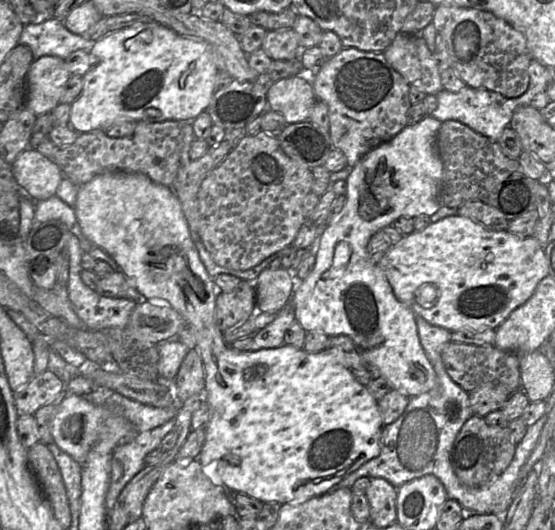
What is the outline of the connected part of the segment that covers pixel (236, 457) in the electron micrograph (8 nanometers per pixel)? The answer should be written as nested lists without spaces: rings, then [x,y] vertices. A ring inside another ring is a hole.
[[[106,172],[78,188],[74,211],[83,235],[95,246],[109,254],[118,265],[118,271],[126,275],[135,285],[142,300],[154,300],[168,303],[178,311],[184,321],[194,331],[197,350],[203,361],[205,370],[204,399],[210,408],[210,422],[206,429],[206,438],[198,457],[204,474],[213,484],[228,487],[232,491],[244,493],[264,503],[277,502],[304,503],[307,500],[322,496],[333,491],[334,486],[362,465],[376,458],[380,454],[380,437],[384,427],[377,401],[369,393],[367,387],[361,385],[353,376],[352,371],[344,367],[336,358],[336,350],[324,349],[316,353],[309,353],[291,345],[283,344],[277,348],[263,348],[258,351],[238,352],[230,347],[224,339],[224,333],[218,328],[215,320],[216,298],[218,291],[214,279],[208,274],[199,252],[191,238],[187,219],[183,213],[181,203],[172,187],[153,182],[148,176],[140,173]]]

